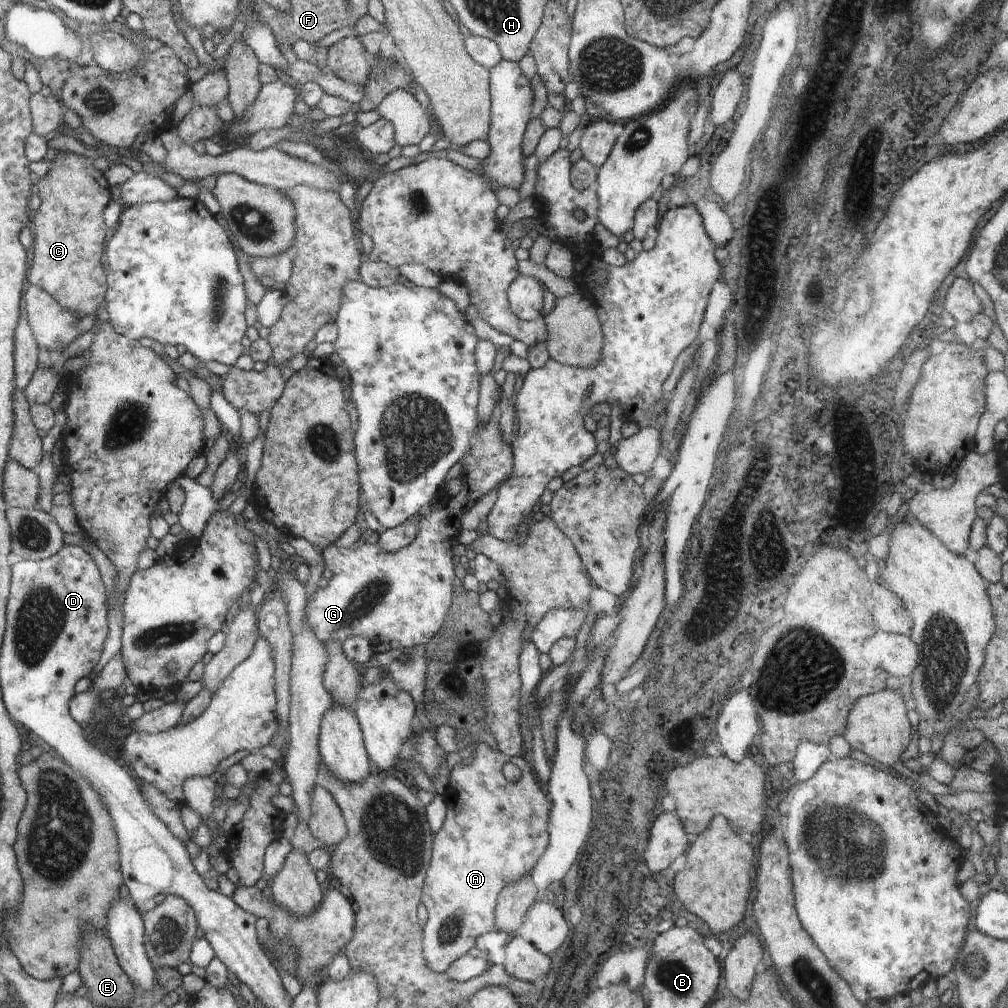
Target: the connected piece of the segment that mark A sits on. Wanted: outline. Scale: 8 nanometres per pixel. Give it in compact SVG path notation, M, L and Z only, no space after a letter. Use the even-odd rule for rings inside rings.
M479 744L478 746L471 748L467 751L470 754L470 762L468 764L460 765L456 764L449 772L449 785L446 787L444 796L447 811L445 814L445 821L442 828L434 834L433 839L433 851L431 854L430 864L426 871L426 878L424 879L424 886L422 889L421 902L426 906L428 911L427 922L422 927L423 930L423 955L426 959L427 965L437 973L446 973L448 967L461 956L464 956L470 948L476 945L480 945L480 937L486 932L495 930L495 908L497 900L501 890L505 889L512 883L517 883L520 879L531 876L531 872L534 870L539 858L543 855L549 843L549 834L547 831L549 823L549 808L548 799L540 787L541 783L536 778L536 774L533 767L530 767L529 761L523 756L509 757L499 751L493 751L486 744ZM506 762L512 762L516 764L521 770L521 778L518 782L508 782L502 773L502 768Z

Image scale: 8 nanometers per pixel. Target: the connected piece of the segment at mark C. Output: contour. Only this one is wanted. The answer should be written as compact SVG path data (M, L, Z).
M59 150L48 172L38 180L41 205L37 211L31 213L30 218L31 226L34 224L34 236L26 282L45 290L75 317L96 314L100 302L105 300L107 291L105 270L101 267L100 258L105 252L104 240L110 233L102 213L111 200L111 191L104 173L97 170L92 163L92 158L86 155Z

